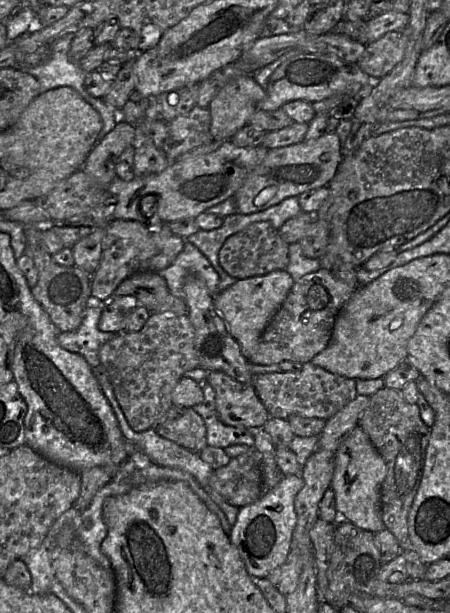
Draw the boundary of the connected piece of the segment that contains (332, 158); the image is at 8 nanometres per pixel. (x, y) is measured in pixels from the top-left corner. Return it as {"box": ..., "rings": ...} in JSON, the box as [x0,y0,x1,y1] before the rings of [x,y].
{"box":[233,133,342,214],"rings":[[[325,133],[314,140],[268,149],[265,158],[247,176],[233,196],[238,214],[252,214],[266,210],[284,199],[312,189],[326,187],[334,177],[342,160],[342,143],[338,135]]]}

